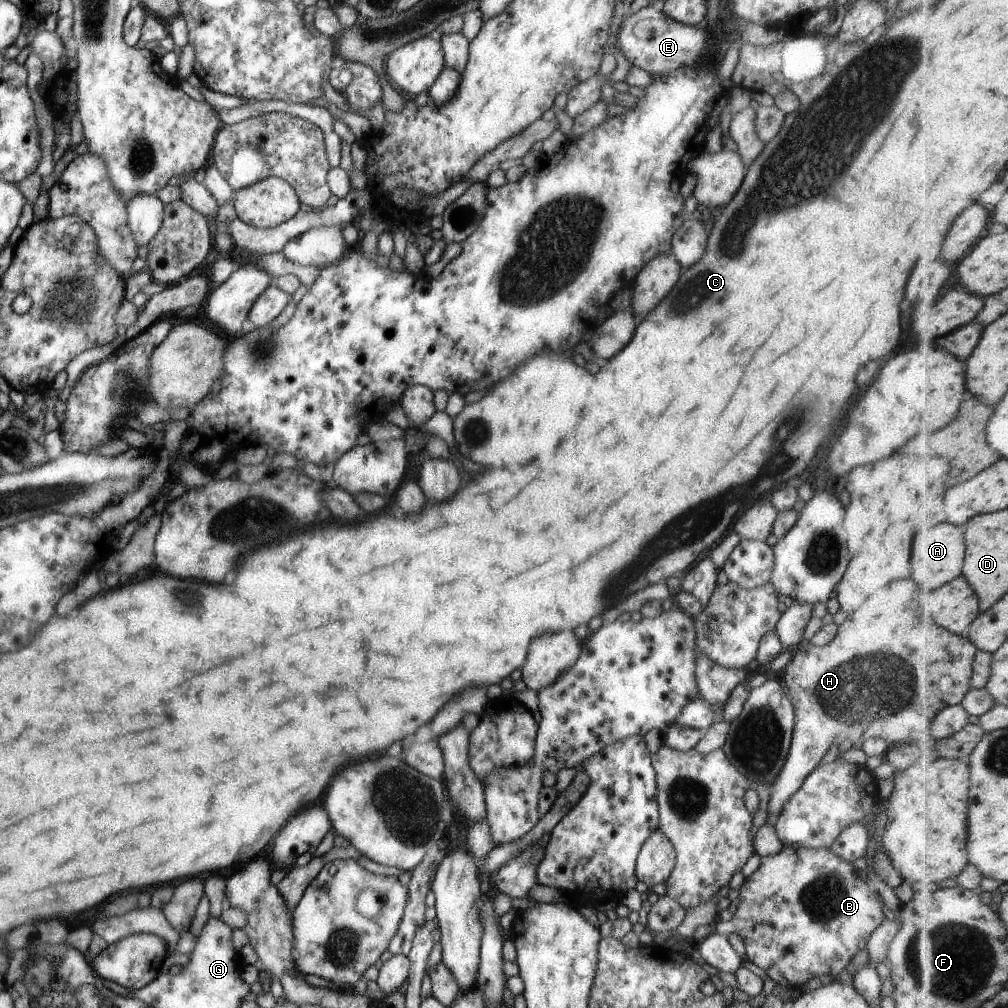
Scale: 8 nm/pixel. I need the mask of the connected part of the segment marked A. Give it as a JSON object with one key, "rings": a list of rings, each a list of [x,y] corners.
{"rings":[[[940,524],[938,528],[924,528],[914,534],[912,542],[912,580],[917,586],[924,587],[927,591],[942,588],[956,579],[965,571],[967,559],[966,527],[955,524]]]}

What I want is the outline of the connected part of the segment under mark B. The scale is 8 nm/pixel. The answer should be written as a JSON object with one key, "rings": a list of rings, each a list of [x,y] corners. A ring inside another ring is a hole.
{"rings":[[[786,845],[784,848],[772,856],[761,857],[761,863],[751,876],[746,877],[744,883],[741,885],[739,894],[739,903],[736,912],[732,915],[732,919],[727,922],[720,921],[715,926],[715,932],[721,935],[727,936],[736,932],[740,935],[740,938],[744,941],[746,956],[750,962],[756,964],[756,966],[762,968],[767,976],[770,976],[774,980],[777,987],[788,987],[789,989],[797,989],[803,987],[806,982],[811,978],[820,975],[826,975],[831,978],[836,977],[843,969],[851,968],[851,960],[853,956],[858,952],[866,948],[867,941],[870,935],[878,928],[885,919],[882,910],[882,902],[878,893],[874,893],[866,883],[867,879],[864,879],[858,874],[854,868],[853,863],[847,860],[842,860],[836,853],[832,852],[830,847],[824,847],[819,849],[807,849],[798,848],[792,845]]]}

